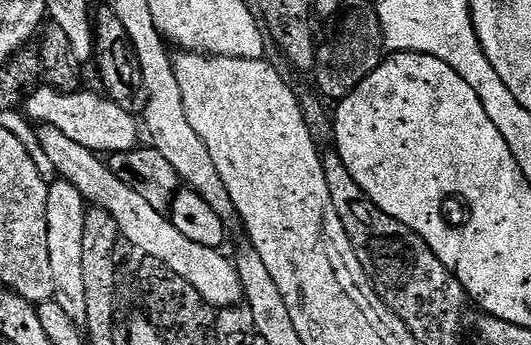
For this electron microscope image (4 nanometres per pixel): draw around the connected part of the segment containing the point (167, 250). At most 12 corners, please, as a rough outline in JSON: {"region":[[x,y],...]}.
{"region":[[39,126],[56,175],[210,306],[243,302],[222,249],[188,240],[96,151]]}

